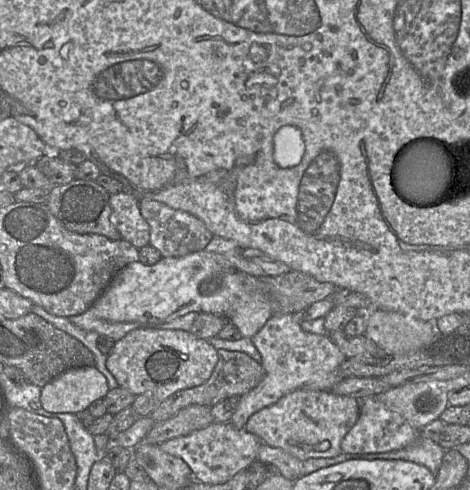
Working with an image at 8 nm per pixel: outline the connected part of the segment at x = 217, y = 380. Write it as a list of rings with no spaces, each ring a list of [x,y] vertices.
[[[218,349],[217,354],[217,363],[206,382],[199,386],[179,390],[158,403],[157,407],[149,415],[155,423],[169,419],[181,409],[190,405],[212,407],[225,398],[231,396],[240,397],[256,387],[264,377],[265,372],[261,363],[253,360],[244,352]]]

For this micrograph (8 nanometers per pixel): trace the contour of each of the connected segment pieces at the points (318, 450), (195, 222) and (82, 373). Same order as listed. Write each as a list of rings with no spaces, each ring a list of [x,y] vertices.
[[[298,389],[281,397],[274,404],[252,414],[244,429],[257,436],[262,443],[285,450],[301,461],[309,458],[333,458],[342,453],[341,442],[355,425],[360,414],[361,400],[335,394],[331,390]]]
[[[140,199],[139,208],[150,229],[149,244],[156,248],[162,257],[182,257],[202,251],[214,234],[196,216],[167,206],[156,200]]]
[[[95,366],[71,368],[41,387],[40,402],[48,412],[77,413],[88,409],[93,401],[103,399],[109,389],[106,377]]]

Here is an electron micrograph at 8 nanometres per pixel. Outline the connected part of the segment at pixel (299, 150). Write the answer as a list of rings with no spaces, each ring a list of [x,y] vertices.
[[[292,125],[281,127],[274,135],[273,159],[276,164],[283,164],[291,158],[291,164],[298,165],[304,155],[304,143],[300,130]]]

